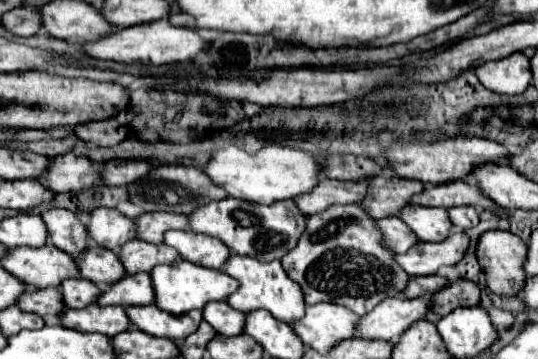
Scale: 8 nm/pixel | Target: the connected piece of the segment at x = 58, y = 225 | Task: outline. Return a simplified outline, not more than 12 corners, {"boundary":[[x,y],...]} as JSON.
{"boundary":[[48,209],[48,239],[68,255],[86,245],[84,223],[68,209]]}

